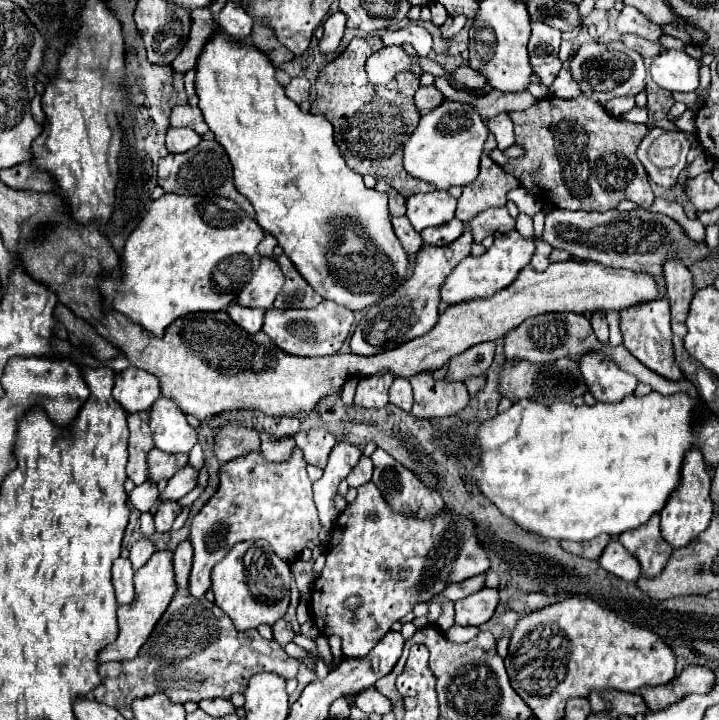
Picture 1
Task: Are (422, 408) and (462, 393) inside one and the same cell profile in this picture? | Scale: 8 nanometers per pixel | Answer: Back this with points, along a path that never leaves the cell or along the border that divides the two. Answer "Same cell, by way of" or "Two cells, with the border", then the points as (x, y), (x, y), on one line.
Same cell, by way of (451, 404)

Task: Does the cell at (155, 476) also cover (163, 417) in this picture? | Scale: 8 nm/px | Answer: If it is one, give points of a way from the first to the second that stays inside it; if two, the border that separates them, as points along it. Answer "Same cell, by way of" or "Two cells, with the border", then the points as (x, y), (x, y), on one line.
Two cells, with the border (155, 447), (159, 448), (161, 451), (164, 452), (189, 454)

